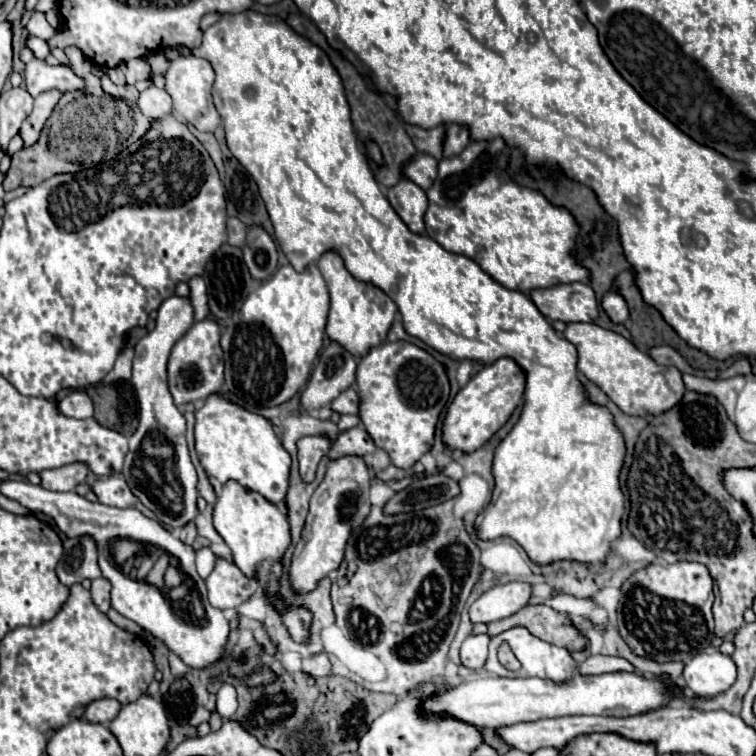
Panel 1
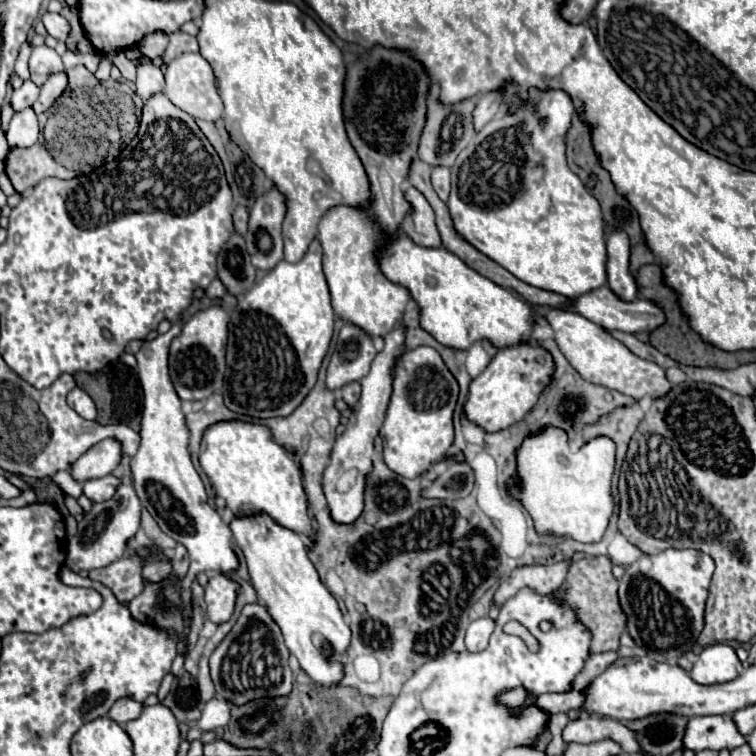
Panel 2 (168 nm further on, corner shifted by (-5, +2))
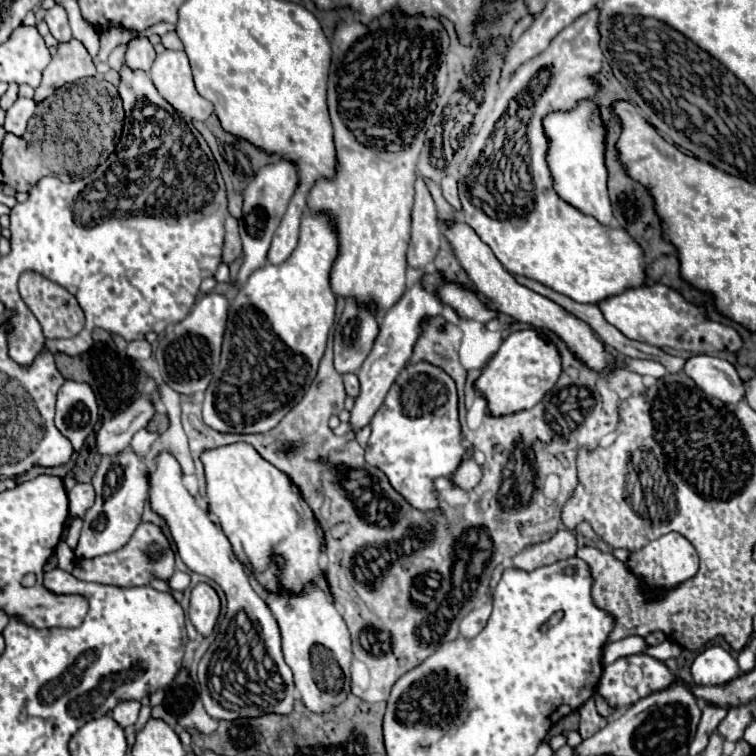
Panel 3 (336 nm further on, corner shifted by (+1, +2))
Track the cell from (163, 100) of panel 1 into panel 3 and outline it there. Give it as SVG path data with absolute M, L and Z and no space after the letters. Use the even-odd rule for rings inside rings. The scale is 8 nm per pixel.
M137 36L137 38L131 38L127 42L125 62L127 62L129 68L149 72L153 58L155 58L155 50L153 50L153 44L149 42L147 36Z

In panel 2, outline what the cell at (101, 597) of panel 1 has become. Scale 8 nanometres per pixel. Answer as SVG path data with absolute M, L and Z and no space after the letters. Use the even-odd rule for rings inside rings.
M123 558L123 560L113 562L107 568L91 570L89 578L105 584L115 594L115 598L123 604L127 604L135 596L139 596L145 586L145 582L141 578L139 558Z

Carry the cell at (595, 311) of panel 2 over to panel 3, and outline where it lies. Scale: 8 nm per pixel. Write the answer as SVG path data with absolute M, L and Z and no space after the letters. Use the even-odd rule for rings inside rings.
M651 284L637 290L627 290L617 298L601 302L599 308L605 320L617 326L625 336L657 348L673 348L697 354L737 354L743 346L743 340L735 328L709 320L705 314L705 306L687 302L677 290L667 288L665 284Z

